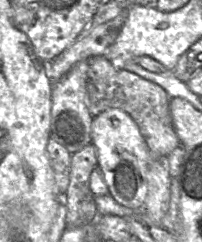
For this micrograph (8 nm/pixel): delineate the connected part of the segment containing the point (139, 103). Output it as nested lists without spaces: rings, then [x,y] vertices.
[[[118,67],[111,77],[97,80],[88,78],[86,83],[85,103],[91,116],[95,117],[111,108],[126,112],[137,124],[151,155],[158,158],[167,158],[180,142],[173,126],[170,99],[161,86]]]

